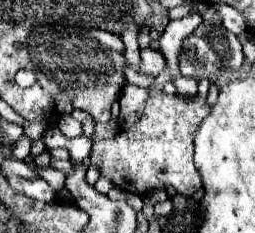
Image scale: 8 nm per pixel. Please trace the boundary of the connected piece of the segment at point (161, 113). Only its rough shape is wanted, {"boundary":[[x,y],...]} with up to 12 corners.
{"boundary":[[149,92],[131,130],[95,142],[91,164],[117,188],[175,188],[201,176],[193,140],[203,98]]}

